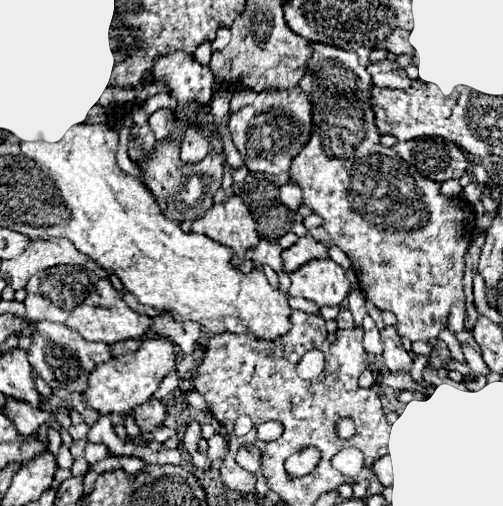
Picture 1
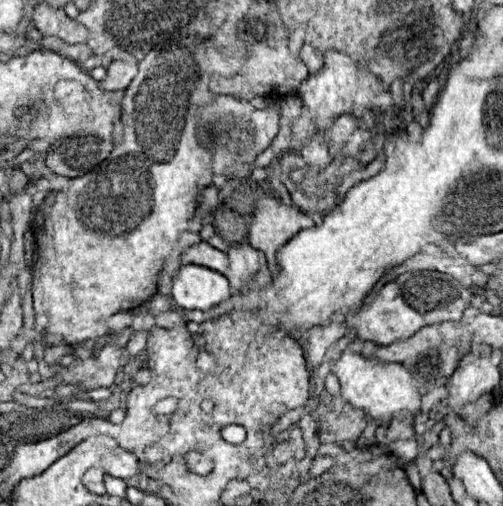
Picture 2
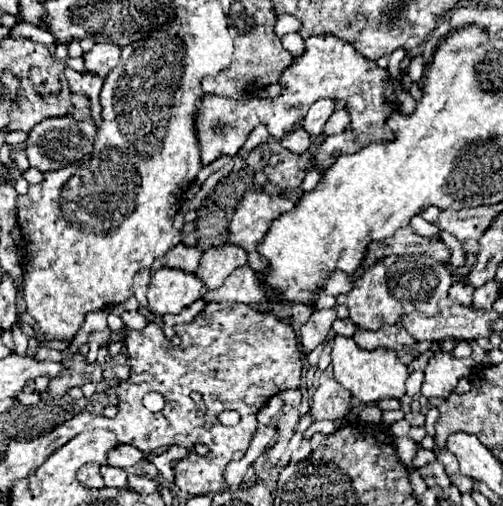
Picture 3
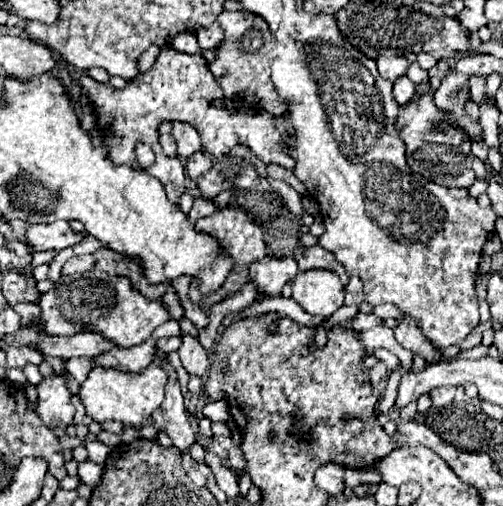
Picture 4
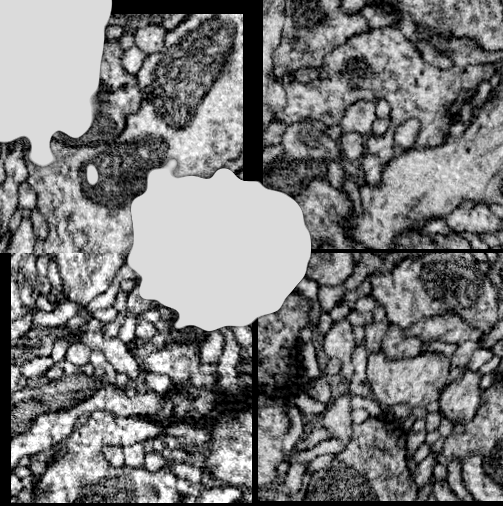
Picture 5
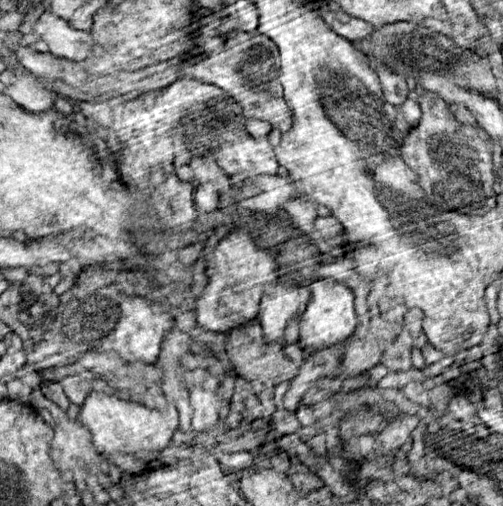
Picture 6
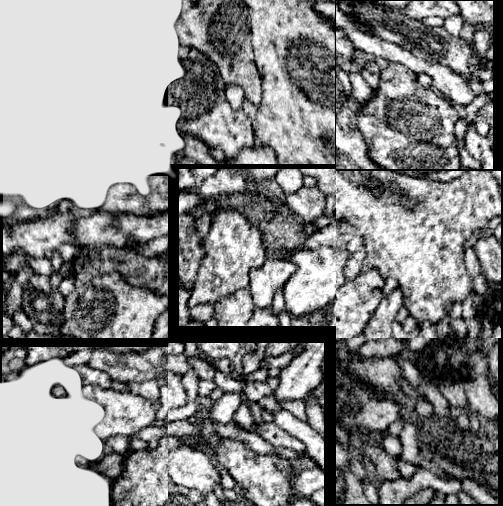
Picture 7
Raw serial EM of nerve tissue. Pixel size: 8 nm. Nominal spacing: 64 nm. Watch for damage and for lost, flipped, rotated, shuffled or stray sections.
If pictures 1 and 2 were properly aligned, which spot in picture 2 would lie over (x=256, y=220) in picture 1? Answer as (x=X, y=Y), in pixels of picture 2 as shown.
(x=246, y=220)

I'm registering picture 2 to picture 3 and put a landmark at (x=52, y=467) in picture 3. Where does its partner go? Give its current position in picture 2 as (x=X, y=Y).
(x=58, y=469)

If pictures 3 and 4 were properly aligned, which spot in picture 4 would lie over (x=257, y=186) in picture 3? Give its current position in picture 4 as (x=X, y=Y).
(x=237, y=200)

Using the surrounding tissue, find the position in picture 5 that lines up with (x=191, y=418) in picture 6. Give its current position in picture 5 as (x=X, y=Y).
(x=354, y=370)

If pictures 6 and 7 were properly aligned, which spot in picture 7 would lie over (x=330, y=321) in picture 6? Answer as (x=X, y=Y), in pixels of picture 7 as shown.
(x=315, y=285)

